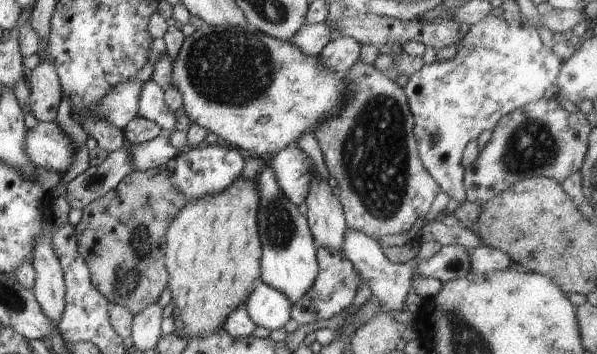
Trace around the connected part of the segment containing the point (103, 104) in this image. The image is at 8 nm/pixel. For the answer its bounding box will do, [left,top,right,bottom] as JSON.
[71,81,144,129]

